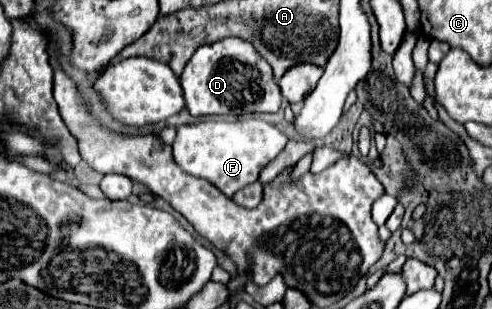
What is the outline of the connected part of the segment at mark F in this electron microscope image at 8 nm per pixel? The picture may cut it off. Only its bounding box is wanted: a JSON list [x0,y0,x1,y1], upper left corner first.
[173,118,287,196]

